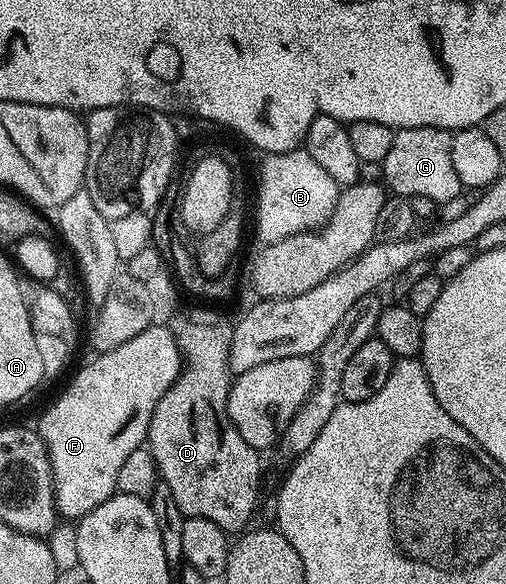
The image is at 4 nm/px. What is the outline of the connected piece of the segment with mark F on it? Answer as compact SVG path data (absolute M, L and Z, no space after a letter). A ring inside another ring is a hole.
M159 324L147 326L145 330L138 332L138 336L134 336L134 340L126 340L126 344L118 344L118 348L97 353L95 357L96 359L93 362L86 363L69 380L68 387L45 408L44 415L40 418L40 426L38 425L39 436L44 441L45 448L48 449L48 459L52 469L52 483L54 484L54 496L56 497L56 513L61 519L82 519L90 512L94 512L94 508L98 508L98 504L102 504L107 498L111 498L113 494L117 493L118 471L122 469L122 463L130 457L130 452L141 449L145 445L148 429L150 428L150 420L154 416L154 408L158 404L158 400L162 400L162 396L171 388L174 380L182 373L182 367L180 367L182 355L173 331L168 326L166 328L159 326Z

